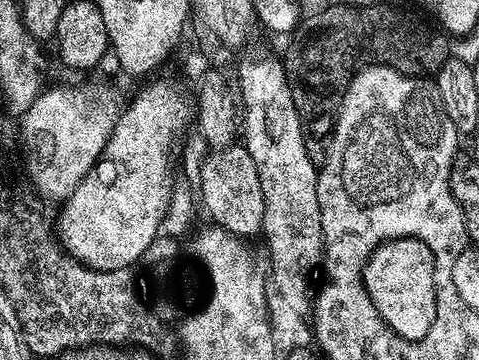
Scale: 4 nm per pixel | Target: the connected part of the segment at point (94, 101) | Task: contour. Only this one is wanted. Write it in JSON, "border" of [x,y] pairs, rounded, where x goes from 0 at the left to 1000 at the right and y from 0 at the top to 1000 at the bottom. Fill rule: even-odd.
{"border":[[[111,236],[98,239],[81,264],[77,281],[58,300],[42,325],[42,342],[46,342],[46,386],[42,375],[42,397],[54,406],[54,464],[50,453],[50,475],[58,489],[69,522],[81,542],[94,547],[98,556],[111,558],[136,558],[165,514],[171,511],[175,497],[184,492],[188,472],[203,458],[205,444],[213,439],[219,425],[221,406],[230,392],[230,375],[238,367],[240,344],[246,339],[246,322],[251,317],[251,294],[238,278],[238,264],[221,242],[111,242]]]}

